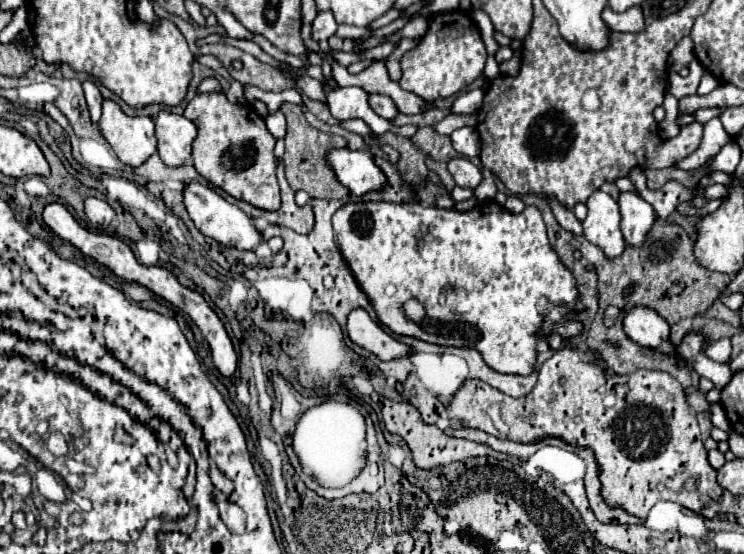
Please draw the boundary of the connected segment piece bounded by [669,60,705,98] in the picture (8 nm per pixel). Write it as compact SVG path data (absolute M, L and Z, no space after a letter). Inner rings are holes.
M693 60L691 64L689 64L689 76L687 78L681 78L679 74L675 74L675 72L671 72L669 74L669 92L673 94L673 96L677 96L677 98L685 98L685 96L691 96L691 94L695 94L697 92L697 88L699 88L699 80L701 80L701 76L703 76L703 66L697 62L697 60Z

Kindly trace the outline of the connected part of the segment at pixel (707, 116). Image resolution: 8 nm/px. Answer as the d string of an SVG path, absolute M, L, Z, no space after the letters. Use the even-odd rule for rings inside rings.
M701 108L701 110L697 110L695 120L697 120L697 122L701 122L701 124L705 124L705 122L707 122L707 120L711 120L713 116L721 116L721 114L723 114L723 110L725 110L725 108Z

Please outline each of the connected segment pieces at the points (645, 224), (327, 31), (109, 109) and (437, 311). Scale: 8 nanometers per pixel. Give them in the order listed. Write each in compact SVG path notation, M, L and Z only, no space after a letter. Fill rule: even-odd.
M637 192L619 194L619 212L621 212L621 230L627 244L643 244L643 236L649 232L655 210L645 202Z
M319 12L315 22L313 22L313 30L311 30L311 38L315 42L319 40L329 40L337 30L337 22L331 16L331 12Z
M103 100L99 130L123 164L139 166L157 150L153 118L127 116L115 100Z
M495 200L477 202L477 206L467 210L467 212L445 210L445 208L425 208L421 204L389 204L389 202L359 202L359 204L353 204L351 202L351 204L345 204L343 208L339 208L333 214L333 230L335 230L337 246L339 246L341 254L343 254L343 260L347 262L347 266L353 272L355 280L359 282L359 288L363 290L365 298L371 302L377 318L397 334L415 336L415 338L421 338L425 342L443 344L443 346L475 348L493 370L503 372L503 374L531 374L535 370L535 362L537 362L537 344L543 338L547 338L551 334L559 334L563 340L569 340L573 336L583 334L583 322L573 318L573 314L577 312L577 304L579 304L577 280L575 280L573 272L567 266L563 266L561 258L553 250L553 246L551 246L551 242L547 238L543 216L541 216L539 208L535 208L535 206L527 206L521 214L513 214L513 212L505 210L503 206L499 206ZM409 298L417 298L417 300L423 302L427 314L425 314L425 318L421 322L413 322L403 312L403 304Z

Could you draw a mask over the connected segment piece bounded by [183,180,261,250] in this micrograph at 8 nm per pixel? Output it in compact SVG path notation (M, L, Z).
M191 180L189 184L185 184L183 190L183 204L191 216L191 220L195 222L195 226L205 234L211 236L215 240L219 240L223 246L233 246L237 250L255 250L261 242L261 234L259 230L253 226L251 218L241 212L237 206L229 204L223 196L219 196L215 190L199 184L197 180Z

